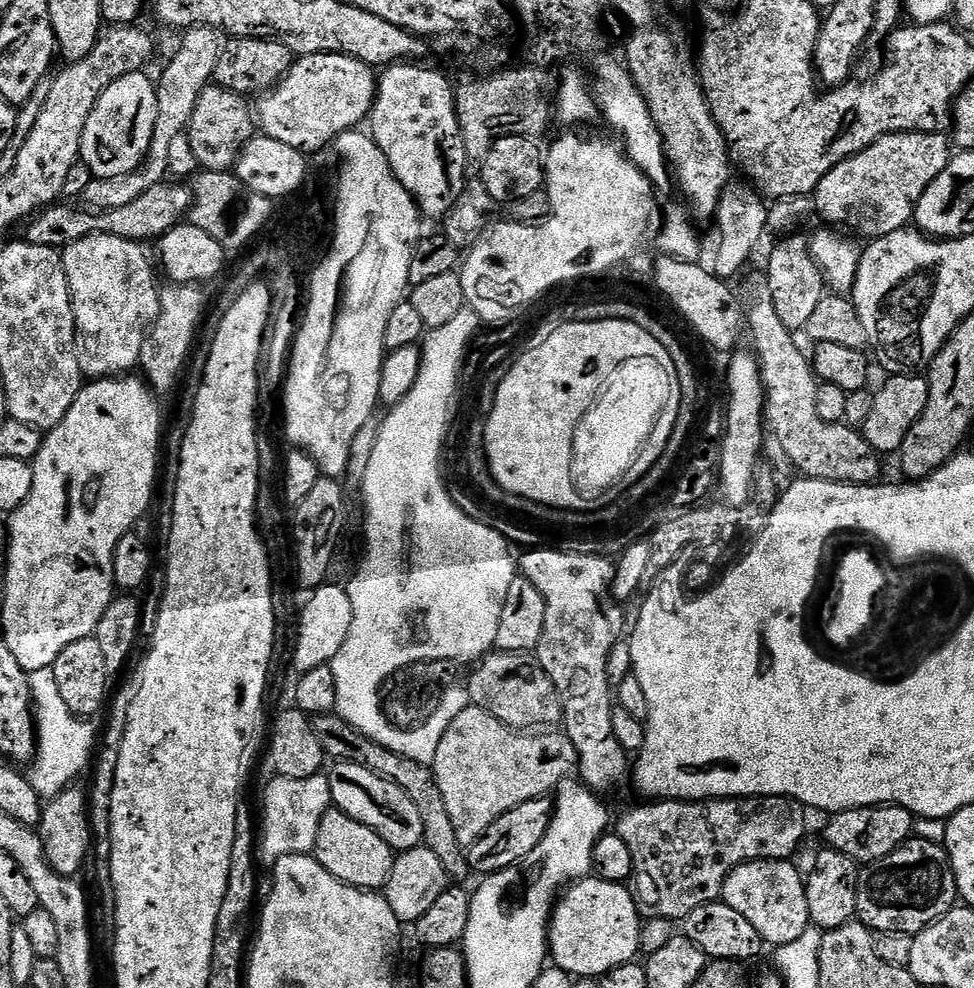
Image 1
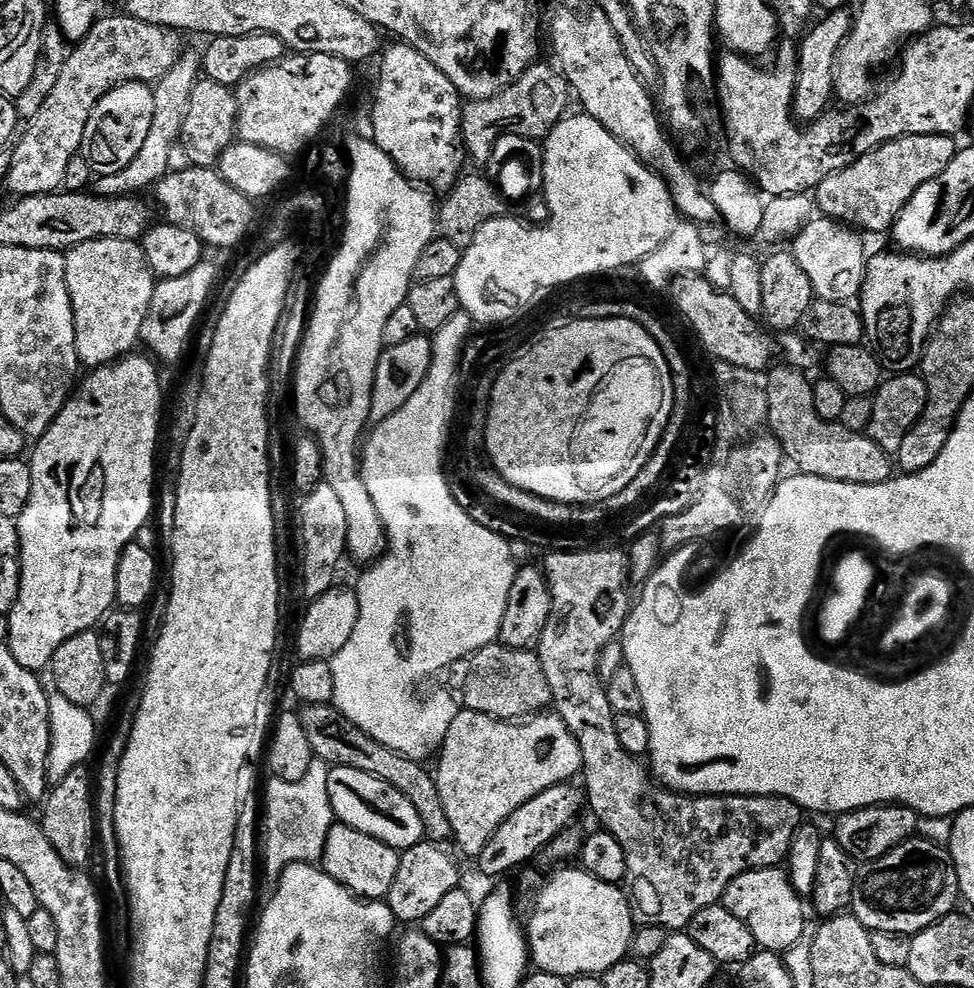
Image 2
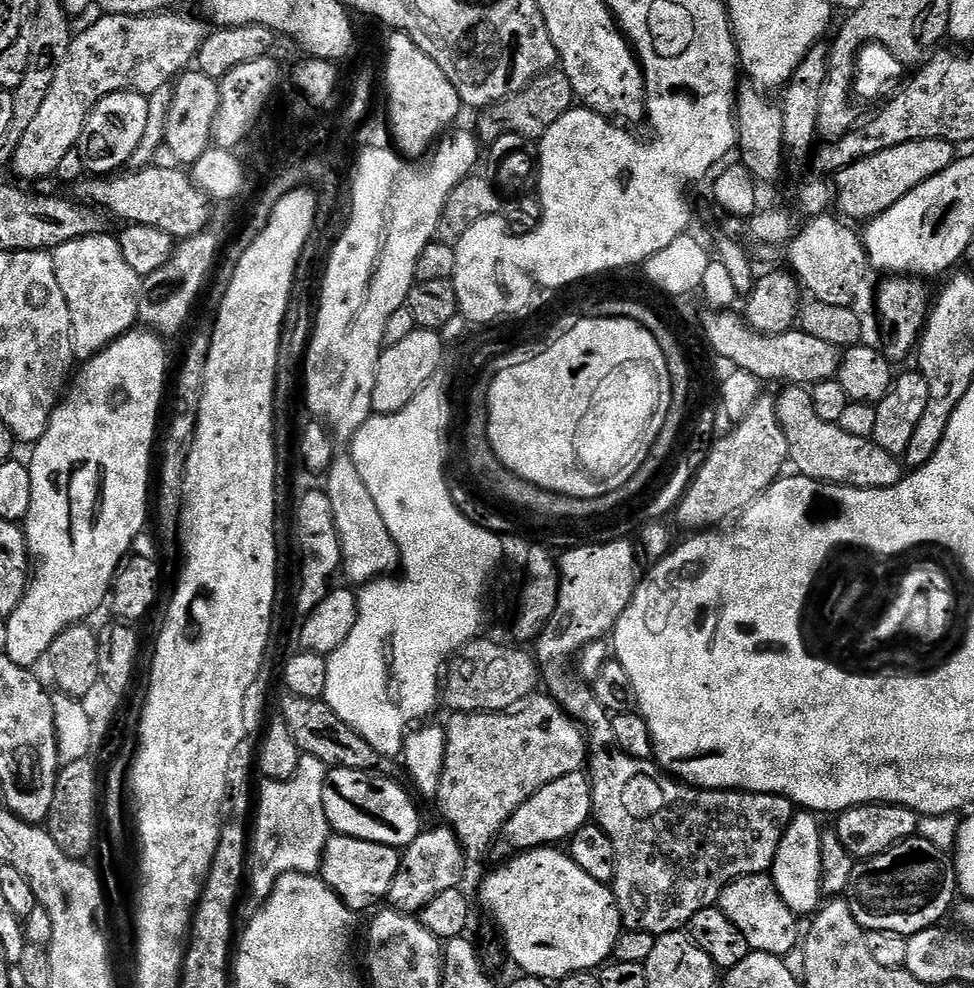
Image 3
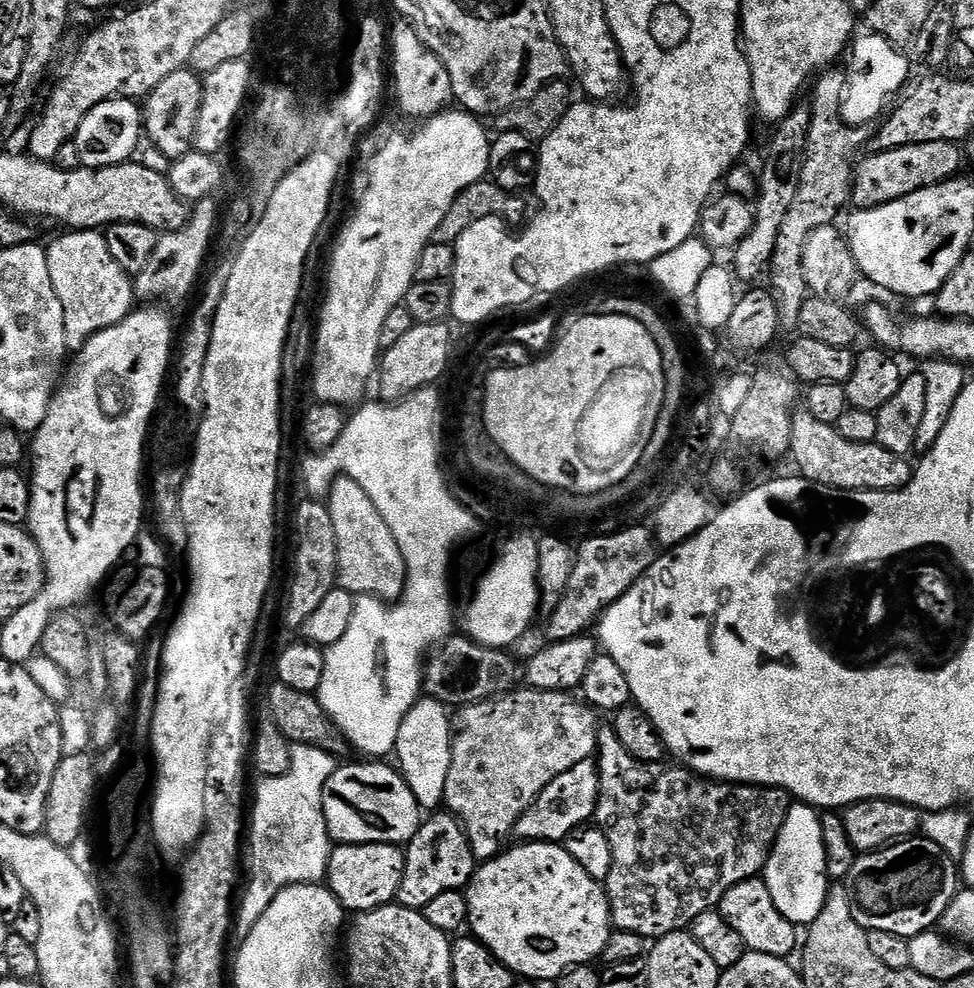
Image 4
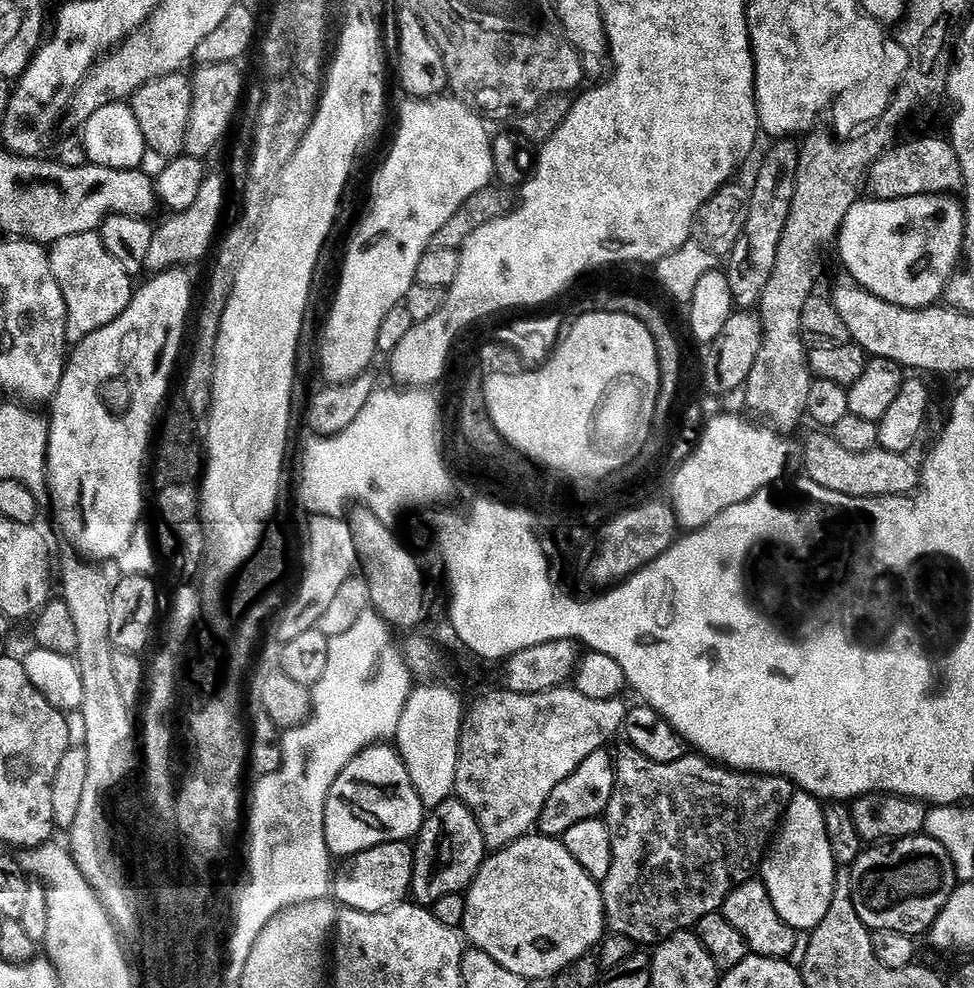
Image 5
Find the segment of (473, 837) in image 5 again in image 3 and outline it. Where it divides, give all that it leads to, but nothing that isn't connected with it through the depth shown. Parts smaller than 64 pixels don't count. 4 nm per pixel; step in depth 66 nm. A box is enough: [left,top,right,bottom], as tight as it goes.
[386,826,466,914]

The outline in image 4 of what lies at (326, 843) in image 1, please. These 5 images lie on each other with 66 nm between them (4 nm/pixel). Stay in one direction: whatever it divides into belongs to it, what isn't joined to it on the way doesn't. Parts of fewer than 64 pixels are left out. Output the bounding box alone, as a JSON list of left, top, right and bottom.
[326,844,405,914]

